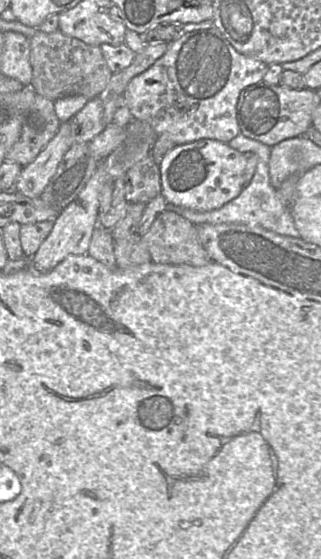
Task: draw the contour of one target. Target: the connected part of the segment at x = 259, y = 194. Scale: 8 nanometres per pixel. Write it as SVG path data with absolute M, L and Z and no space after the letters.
M239 134L233 138L228 146L242 154L253 153L258 157L258 164L253 178L243 188L242 192L233 200L219 209L199 212L187 208L174 207L167 204L167 210L173 210L196 227L202 224L244 224L260 226L266 230L279 235L299 238L299 232L294 224L290 208L287 208L281 201L277 191L273 188L269 176L269 159L271 148L258 141L252 140Z

